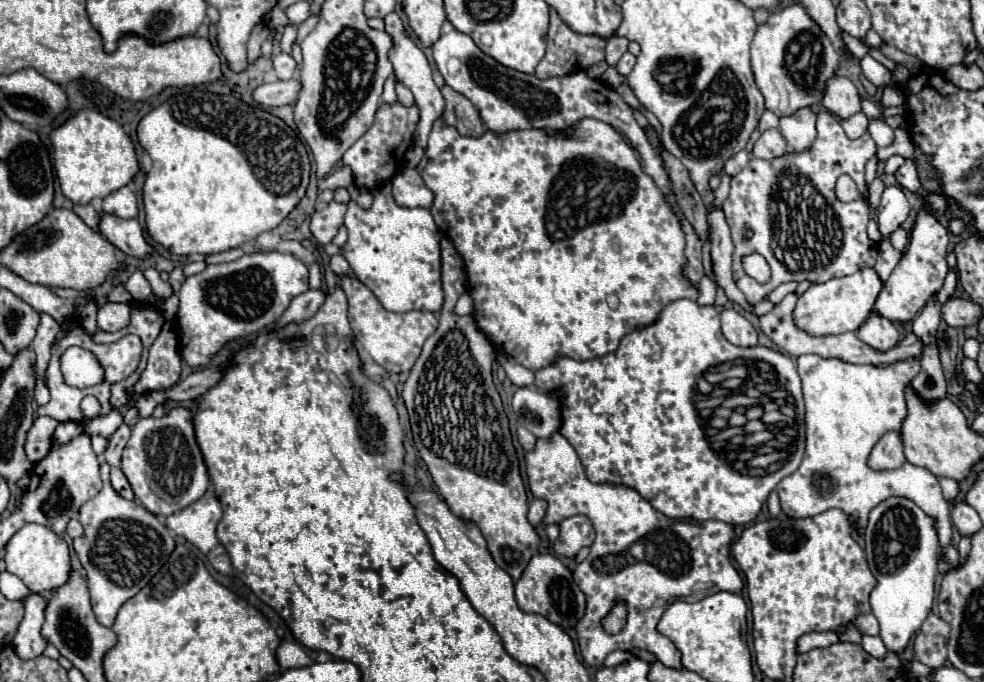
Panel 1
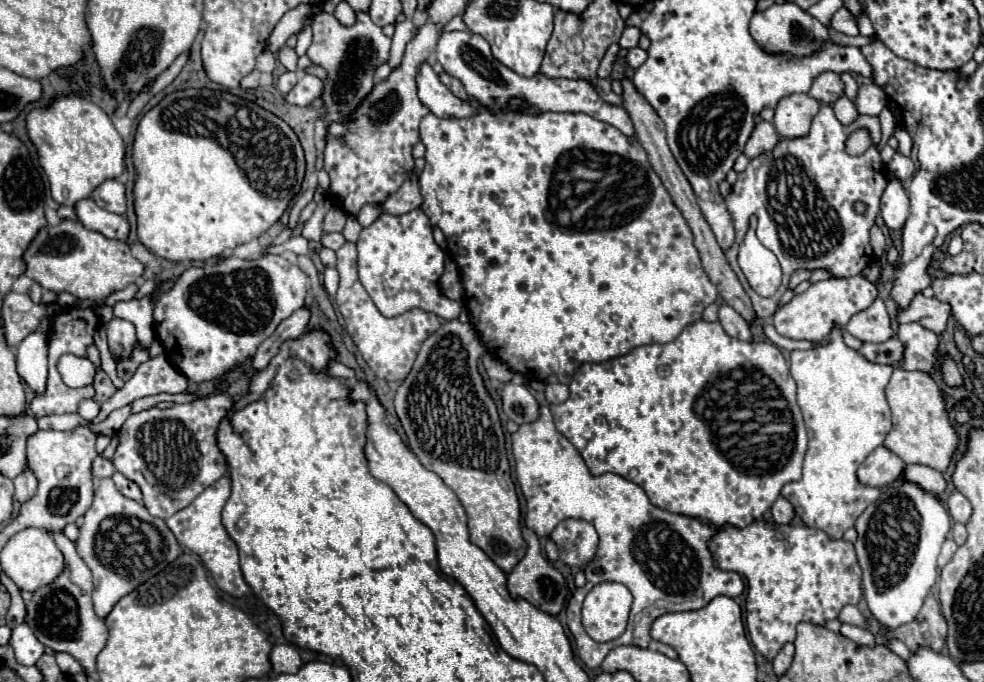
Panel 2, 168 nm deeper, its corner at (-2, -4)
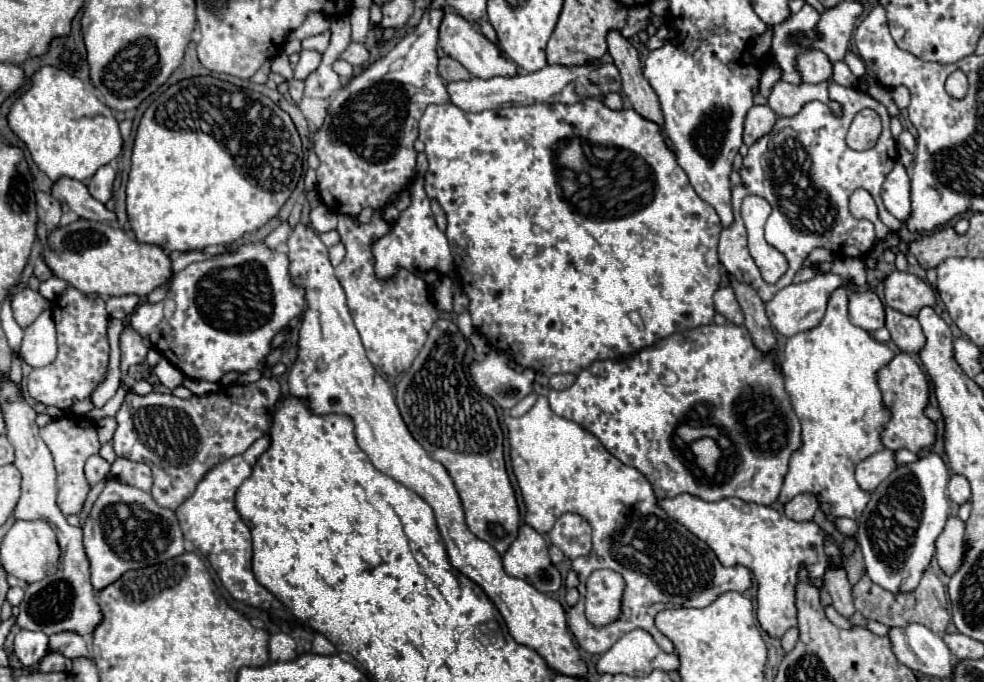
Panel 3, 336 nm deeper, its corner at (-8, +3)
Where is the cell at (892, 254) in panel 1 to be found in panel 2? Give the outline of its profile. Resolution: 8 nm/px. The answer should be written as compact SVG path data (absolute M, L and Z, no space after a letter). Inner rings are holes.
M876 299L868 309L860 311L852 321L848 321L846 331L854 335L860 341L870 343L884 343L894 337L894 331L890 327L890 317L886 313L884 301Z

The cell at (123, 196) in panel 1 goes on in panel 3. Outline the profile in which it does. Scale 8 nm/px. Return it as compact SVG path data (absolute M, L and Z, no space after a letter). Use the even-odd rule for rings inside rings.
M110 164L98 168L96 174L94 174L94 176L90 178L90 182L88 182L90 194L92 194L98 202L106 204L106 202L110 200L110 196L112 196L112 184L114 184L114 178L116 178L116 172L114 172L114 168L112 168Z

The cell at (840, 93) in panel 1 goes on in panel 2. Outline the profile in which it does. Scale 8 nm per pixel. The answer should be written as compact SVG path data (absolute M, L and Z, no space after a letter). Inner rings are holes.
M822 73L812 83L812 89L808 91L808 95L824 105L832 105L836 103L838 97L844 95L844 83L838 73Z

